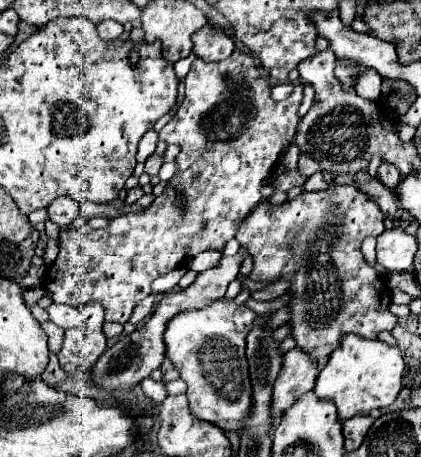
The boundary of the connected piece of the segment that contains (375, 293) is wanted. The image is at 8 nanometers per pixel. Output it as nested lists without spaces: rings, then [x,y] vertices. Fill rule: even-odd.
[[[334,185],[324,191],[304,191],[296,199],[282,203],[274,219],[270,219],[270,203],[266,201],[260,201],[260,205],[256,205],[256,209],[248,215],[250,217],[244,219],[244,225],[240,225],[236,239],[242,247],[246,247],[246,251],[252,253],[254,271],[250,279],[292,283],[290,293],[294,293],[294,301],[290,303],[292,319],[288,325],[292,327],[292,337],[296,339],[298,347],[306,349],[320,367],[326,365],[330,353],[340,345],[344,335],[354,333],[364,339],[376,339],[380,331],[390,331],[396,325],[398,319],[388,311],[390,297],[386,285],[376,269],[364,261],[360,251],[366,237],[378,237],[384,231],[384,215],[366,193],[354,185]]]

